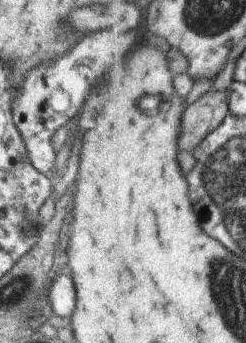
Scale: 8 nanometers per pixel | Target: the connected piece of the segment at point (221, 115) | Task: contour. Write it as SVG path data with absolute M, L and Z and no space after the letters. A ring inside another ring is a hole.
M230 88L227 91L210 90L197 102L189 105L182 122L180 150L195 154L200 144L215 132L230 115Z

